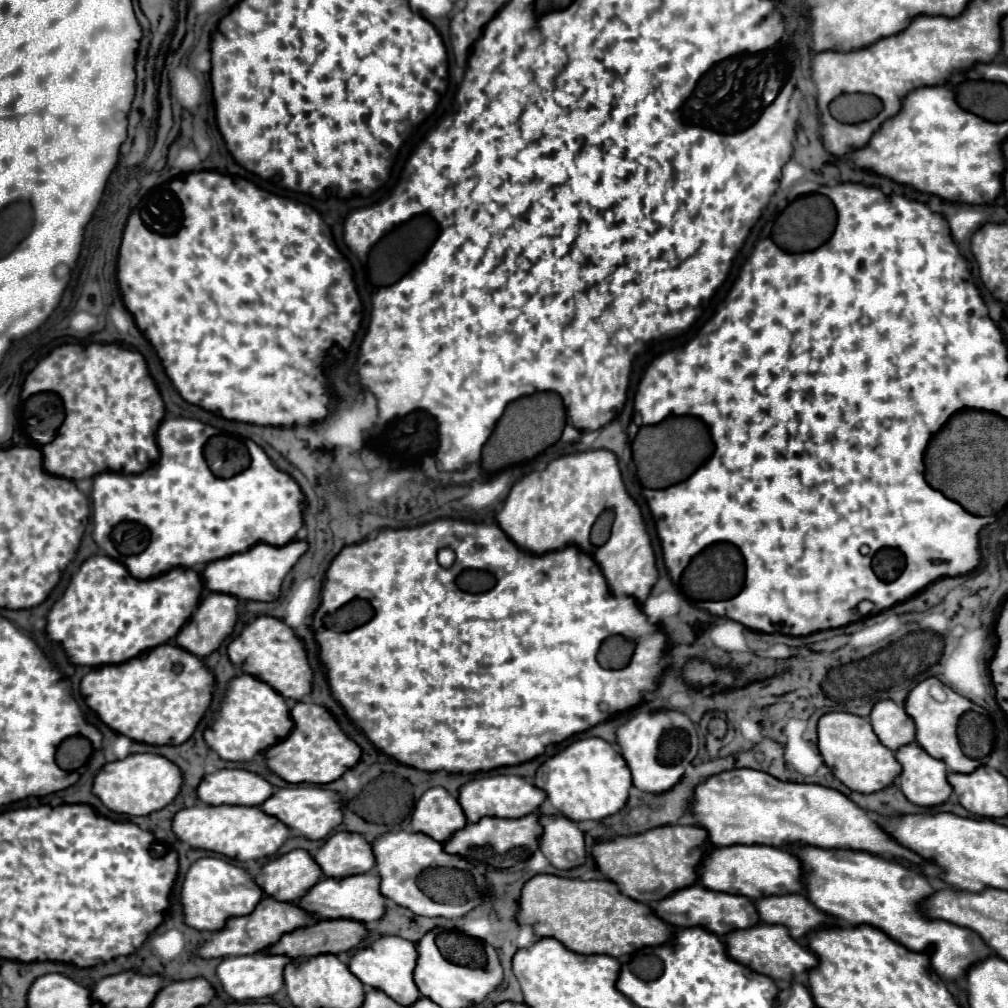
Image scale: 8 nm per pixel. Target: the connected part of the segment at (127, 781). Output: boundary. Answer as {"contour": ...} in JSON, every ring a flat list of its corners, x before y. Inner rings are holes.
{"contour":[[131,754,123,760,105,764,95,776,93,792,113,812,131,814,131,816,147,816,171,804,173,798,179,794,181,784,183,784,183,772,175,762,159,754]]}

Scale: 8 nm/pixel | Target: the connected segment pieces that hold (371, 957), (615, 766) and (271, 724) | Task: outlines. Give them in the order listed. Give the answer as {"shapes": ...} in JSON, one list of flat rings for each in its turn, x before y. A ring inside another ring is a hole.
{"shapes":[[[383,936,373,946,367,946,359,952,355,952,349,970,365,984,371,988,377,988,385,992,389,998,393,998,401,1006,413,1006,419,1000,419,988,415,986,413,980,413,970,415,970,415,958,419,958,415,944,409,940,403,940,399,936]],[[583,738,549,758,535,774,535,786,547,792,553,808,573,822,603,820,625,808,633,786,625,758,601,738]],[[243,674,235,678,229,686,229,692,221,704,219,718,205,730,203,738,223,760,249,762,257,754,267,752,271,746,279,744,289,736,293,720,289,716,289,706,281,694,277,694,267,682,261,682,255,676]]]}

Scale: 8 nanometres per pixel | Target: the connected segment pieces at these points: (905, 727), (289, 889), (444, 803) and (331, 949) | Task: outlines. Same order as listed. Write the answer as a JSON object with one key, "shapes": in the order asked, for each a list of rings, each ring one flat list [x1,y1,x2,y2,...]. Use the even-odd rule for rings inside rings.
{"shapes":[[[893,700,877,702,871,710,871,726,879,740,893,752,915,742,915,724,903,706]],[[291,850,263,866,255,882,267,896,281,902,295,902,323,878,321,866,307,850]],[[429,788,415,804,411,826,413,832,423,832,437,842,447,842,455,830,467,824,463,810,459,810,457,798,453,798,445,788]],[[341,918,339,922,315,922,313,926,299,928,285,934,267,952,285,954,289,958,309,958,319,954,339,954,349,952,369,936,363,922,351,922]]]}

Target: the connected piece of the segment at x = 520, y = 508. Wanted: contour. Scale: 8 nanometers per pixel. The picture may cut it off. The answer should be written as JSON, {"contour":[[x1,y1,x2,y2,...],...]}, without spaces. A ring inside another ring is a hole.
{"contour":[[599,448,567,454,551,460,541,472,535,470,525,474,511,488,503,510,497,514,497,524,519,548,533,554,545,554,569,544,579,546,597,560,611,592,617,596,633,596,637,602,645,602,657,580,655,554,641,508,629,496,617,466,617,456,611,450],[605,508,615,512,611,538,603,546,595,548,587,534]]}

